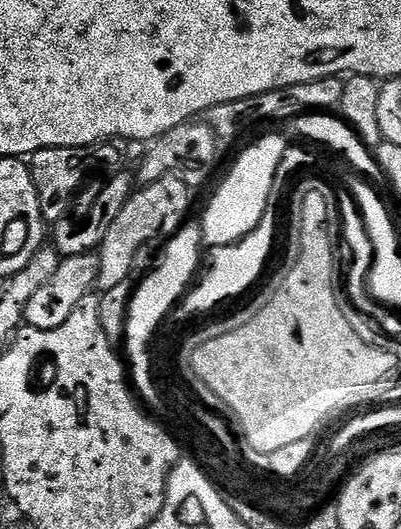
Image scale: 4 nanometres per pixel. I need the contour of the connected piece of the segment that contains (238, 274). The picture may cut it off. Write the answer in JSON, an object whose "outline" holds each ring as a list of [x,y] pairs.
{"outline":[[[275,211],[265,213],[259,226],[243,241],[233,247],[219,247],[211,251],[210,260],[214,265],[197,281],[190,293],[184,298],[184,305],[188,313],[198,314],[218,307],[220,304],[242,295],[256,280],[256,274],[264,268],[264,261],[270,256],[274,246],[274,230],[276,228]]]}

